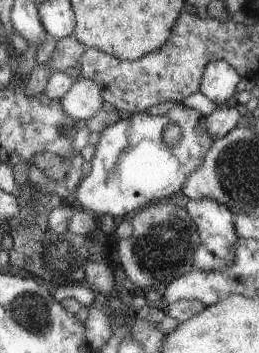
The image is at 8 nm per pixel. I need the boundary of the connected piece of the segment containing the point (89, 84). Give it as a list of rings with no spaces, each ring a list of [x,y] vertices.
[[[79,77],[62,95],[58,103],[66,117],[70,117],[74,122],[86,121],[100,110],[102,97],[94,81]]]

